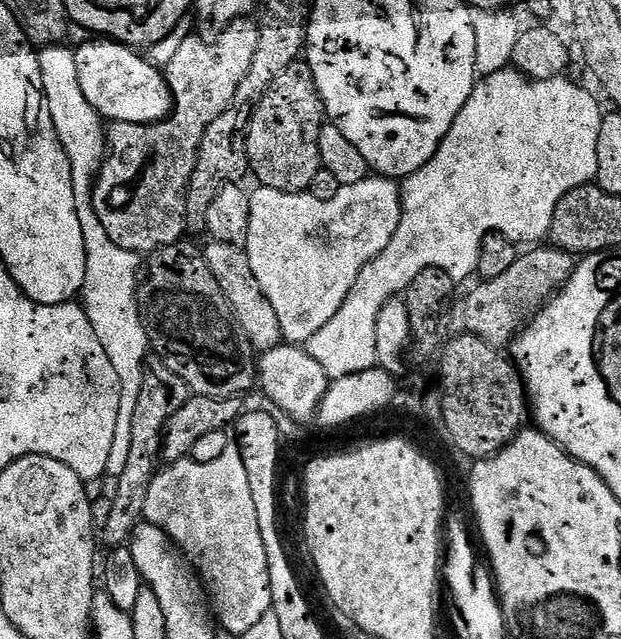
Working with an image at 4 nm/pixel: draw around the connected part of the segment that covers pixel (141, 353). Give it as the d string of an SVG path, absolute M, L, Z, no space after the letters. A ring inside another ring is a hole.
M65 44L45 46L38 53L40 75L44 79L44 91L48 99L48 111L52 111L52 123L56 127L56 135L64 147L72 167L72 183L76 195L76 215L80 215L80 231L84 231L84 251L86 252L86 274L80 294L80 304L88 315L88 323L92 323L92 331L96 331L96 339L104 347L112 368L116 371L116 379L120 379L120 415L116 419L116 436L112 438L112 452L108 454L106 477L116 479L124 475L124 466L128 459L130 444L132 444L132 419L135 415L136 401L143 386L145 361L151 352L150 340L146 334L144 316L138 310L140 306L140 269L138 273L139 254L128 251L124 247L116 247L104 231L104 223L100 223L100 215L94 210L94 183L102 163L108 152L108 129L104 118L98 114L96 107L84 99L84 91L80 87L80 75L76 71L76 55L74 49Z

